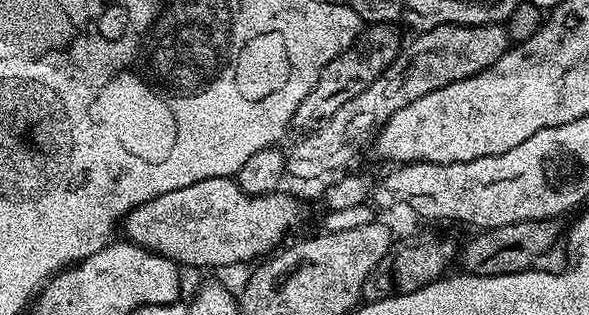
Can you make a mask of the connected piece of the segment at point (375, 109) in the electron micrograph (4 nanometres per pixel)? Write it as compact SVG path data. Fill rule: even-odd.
M503 24L491 25L439 25L433 29L423 30L412 42L405 44L400 53L390 62L389 66L364 91L354 96L348 103L343 103L326 123L312 132L305 132L301 141L286 153L286 173L289 178L297 177L300 181L316 181L343 165L348 165L356 157L356 152L364 144L371 142L380 128L402 107L410 107L414 99L422 99L422 95L430 95L430 91L438 91L438 87L446 87L450 83L458 83L458 79L466 79L486 71L510 48L510 38Z

